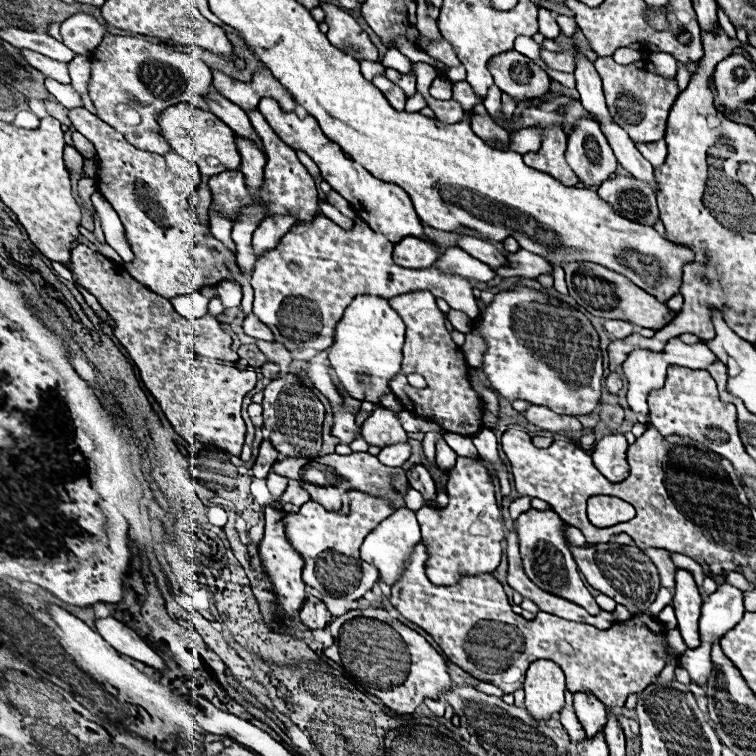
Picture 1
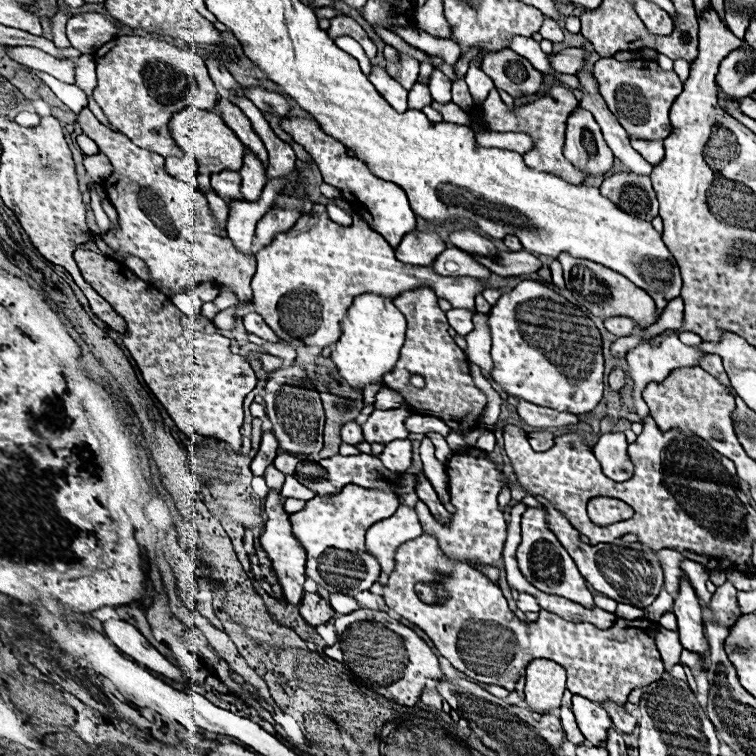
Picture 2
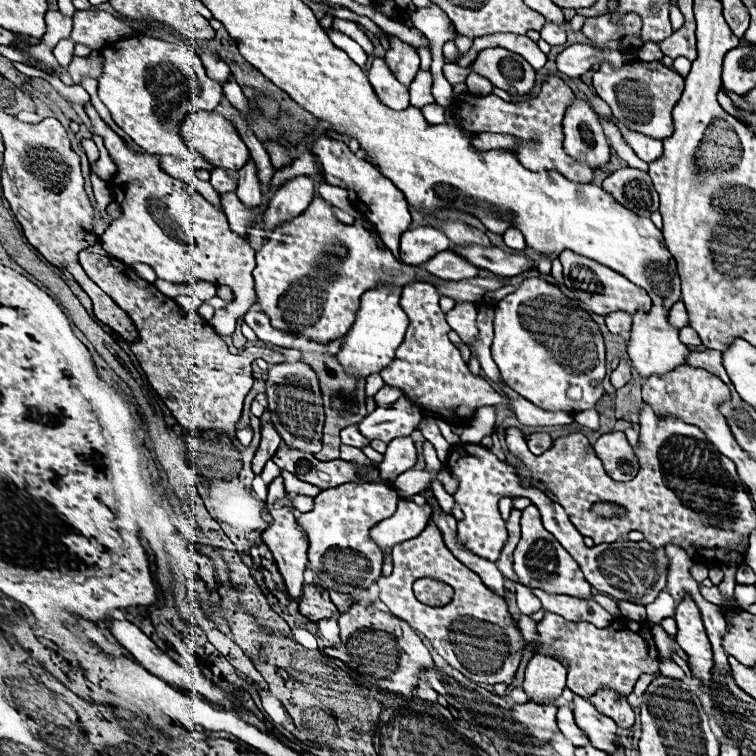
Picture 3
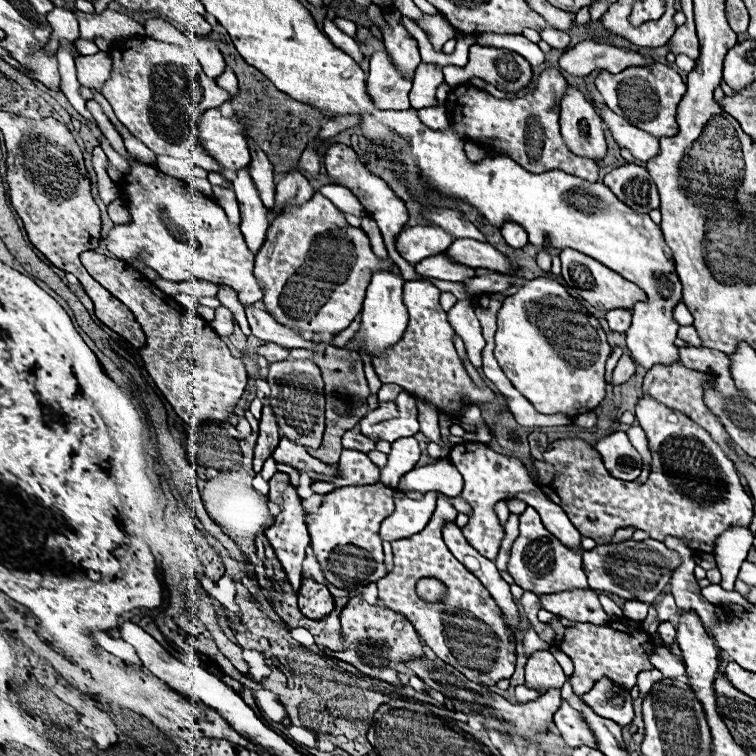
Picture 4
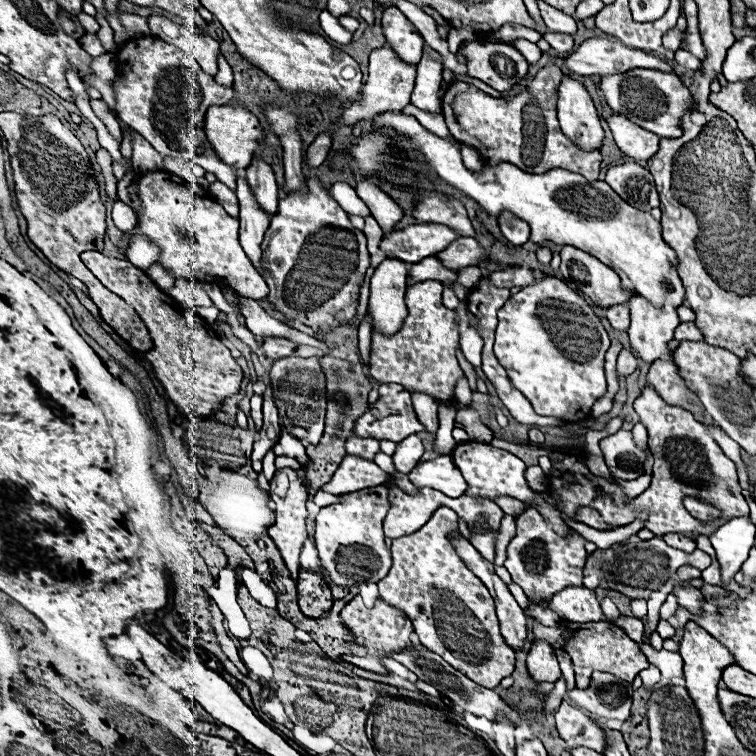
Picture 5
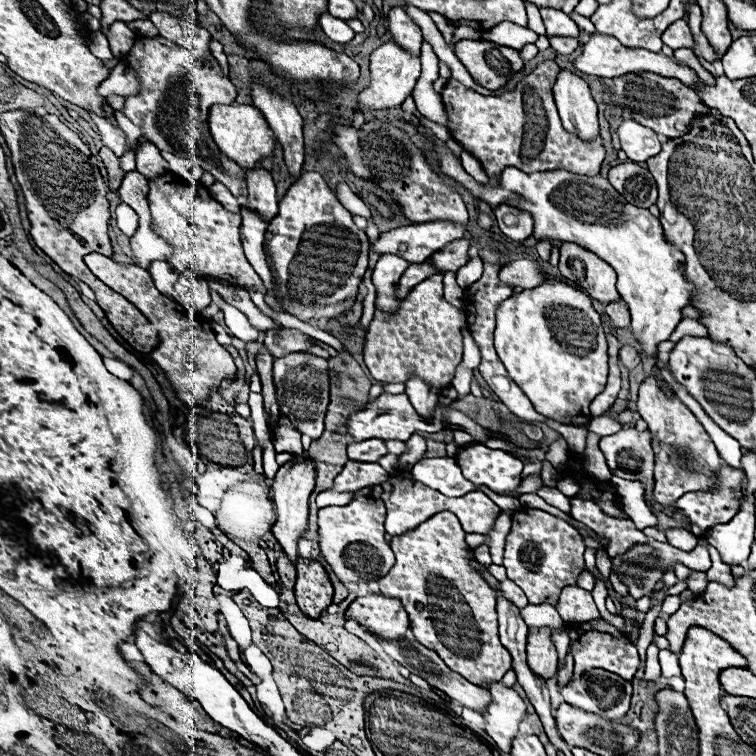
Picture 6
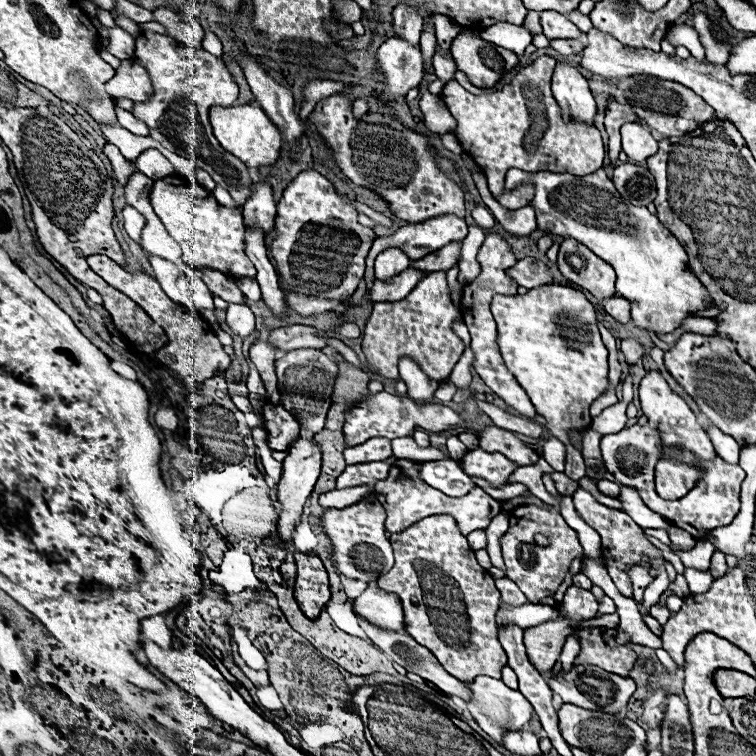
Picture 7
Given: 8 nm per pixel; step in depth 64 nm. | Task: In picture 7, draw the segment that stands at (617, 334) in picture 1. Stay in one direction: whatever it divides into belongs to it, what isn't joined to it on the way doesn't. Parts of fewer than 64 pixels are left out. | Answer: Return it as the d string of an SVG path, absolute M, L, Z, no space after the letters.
M614 296L612 300L604 300L604 310L614 320L618 320L620 324L628 324L630 322L630 304L628 304L628 300L624 300L620 296Z

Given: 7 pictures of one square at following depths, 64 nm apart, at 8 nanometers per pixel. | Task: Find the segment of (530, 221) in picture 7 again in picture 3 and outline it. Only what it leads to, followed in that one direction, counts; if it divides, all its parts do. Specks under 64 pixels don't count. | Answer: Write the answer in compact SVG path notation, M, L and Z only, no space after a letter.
M510 228L506 234L504 234L504 242L506 246L514 248L514 250L524 250L526 244L524 244L524 238L520 236L520 232L516 232L516 228Z

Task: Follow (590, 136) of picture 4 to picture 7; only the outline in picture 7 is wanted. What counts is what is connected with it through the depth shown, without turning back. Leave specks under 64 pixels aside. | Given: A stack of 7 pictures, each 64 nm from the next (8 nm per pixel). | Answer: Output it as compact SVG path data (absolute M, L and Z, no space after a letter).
M556 64L552 76L552 94L562 108L564 122L582 122L586 126L594 126L596 102L590 94L586 78L572 66Z

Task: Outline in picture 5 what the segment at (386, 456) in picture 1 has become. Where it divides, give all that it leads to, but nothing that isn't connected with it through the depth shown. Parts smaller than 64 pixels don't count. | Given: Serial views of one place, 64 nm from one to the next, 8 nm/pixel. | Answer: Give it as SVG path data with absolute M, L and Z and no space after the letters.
M408 436L406 440L396 444L396 452L392 454L392 462L394 462L394 474L408 474L422 458L424 454L424 446L422 440L418 436Z

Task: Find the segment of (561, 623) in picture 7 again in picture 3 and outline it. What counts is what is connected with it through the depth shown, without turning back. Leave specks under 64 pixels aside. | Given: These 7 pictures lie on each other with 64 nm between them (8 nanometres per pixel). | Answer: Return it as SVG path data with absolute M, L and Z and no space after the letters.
M540 654L530 658L522 686L530 702L536 704L556 702L558 696L562 696L564 686L566 686L566 668L558 660Z

